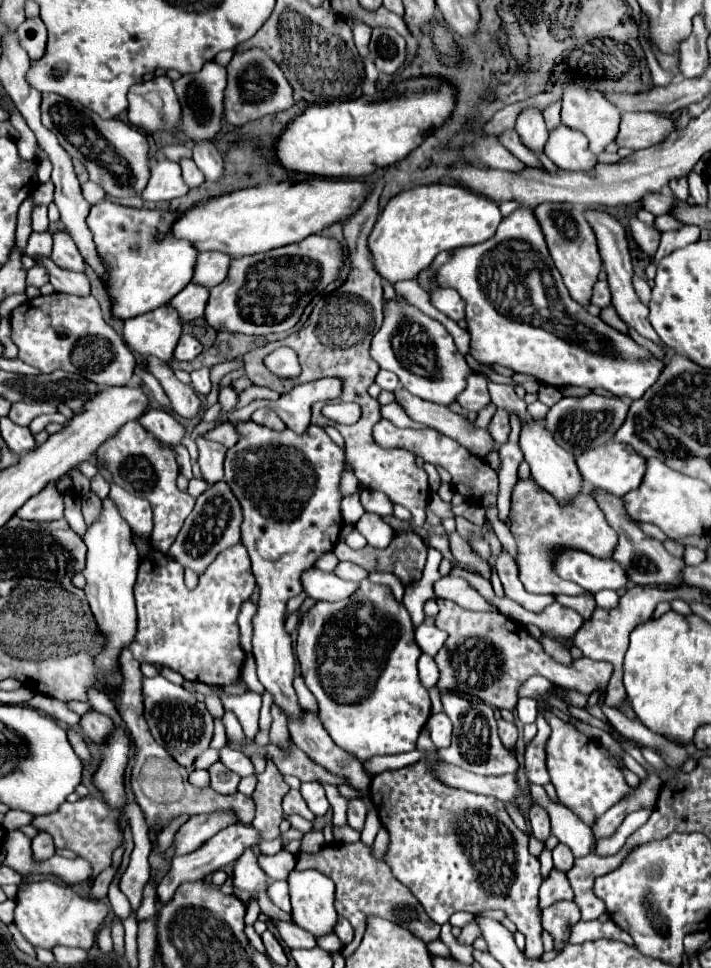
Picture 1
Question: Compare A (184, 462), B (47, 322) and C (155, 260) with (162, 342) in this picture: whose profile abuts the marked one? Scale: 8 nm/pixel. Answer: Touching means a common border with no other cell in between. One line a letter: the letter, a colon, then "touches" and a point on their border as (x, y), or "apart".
A: apart
B: touches (128, 346)
C: touches (146, 311)

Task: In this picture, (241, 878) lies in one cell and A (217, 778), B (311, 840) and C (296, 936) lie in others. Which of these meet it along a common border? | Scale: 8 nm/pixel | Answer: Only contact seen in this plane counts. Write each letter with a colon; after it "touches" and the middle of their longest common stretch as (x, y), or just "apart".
A: apart
B: apart
C: touches (282, 919)

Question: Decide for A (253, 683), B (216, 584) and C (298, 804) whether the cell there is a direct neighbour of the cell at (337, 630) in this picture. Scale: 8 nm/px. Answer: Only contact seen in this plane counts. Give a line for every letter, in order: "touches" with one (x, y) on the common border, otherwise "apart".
A: apart
B: apart
C: apart

